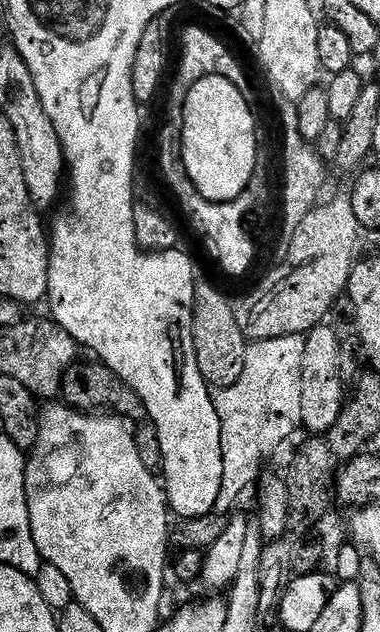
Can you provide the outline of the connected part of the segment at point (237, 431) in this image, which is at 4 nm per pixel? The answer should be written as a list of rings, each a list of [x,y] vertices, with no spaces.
[[[287,335],[286,337],[274,337],[273,339],[257,339],[249,342],[246,347],[246,365],[242,369],[242,377],[238,377],[238,381],[229,387],[219,388],[213,394],[212,400],[216,406],[216,412],[220,418],[222,425],[222,461],[224,468],[222,469],[222,489],[218,489],[218,501],[216,502],[215,514],[231,516],[237,510],[236,502],[247,493],[248,490],[257,486],[258,480],[265,470],[264,459],[268,459],[292,434],[295,433],[296,427],[302,424],[302,355],[305,352],[304,335]]]

